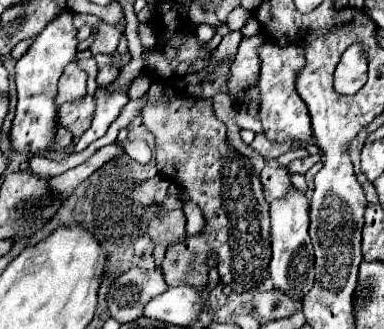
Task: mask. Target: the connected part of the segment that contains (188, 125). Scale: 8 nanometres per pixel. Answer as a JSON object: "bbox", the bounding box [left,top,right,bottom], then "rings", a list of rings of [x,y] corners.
{"bbox":[142,81,271,294],"rings":[[[154,81],[147,92],[147,105],[142,110],[143,124],[147,130],[155,136],[155,160],[157,160],[157,172],[161,176],[167,176],[173,184],[183,188],[185,202],[193,202],[201,208],[205,218],[203,232],[195,234],[193,238],[187,238],[183,244],[175,244],[167,248],[167,254],[161,262],[161,272],[165,276],[165,282],[169,286],[205,286],[207,272],[209,272],[209,256],[217,256],[217,270],[221,276],[221,282],[231,286],[235,294],[249,292],[257,288],[261,282],[269,278],[267,266],[271,262],[271,238],[269,238],[269,202],[263,196],[263,186],[259,176],[253,170],[251,160],[245,156],[239,156],[227,140],[225,140],[225,124],[217,120],[213,114],[212,100],[191,100],[186,96],[175,96],[169,100],[163,100],[164,87],[158,81]]]}

